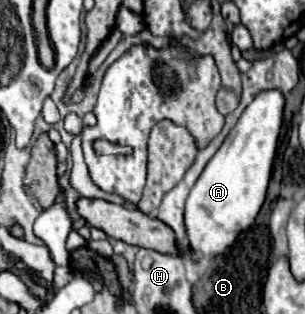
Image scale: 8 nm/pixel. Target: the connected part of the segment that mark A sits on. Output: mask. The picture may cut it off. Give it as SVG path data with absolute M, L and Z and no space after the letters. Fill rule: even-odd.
M260 91L244 109L236 127L228 133L192 187L186 201L186 231L190 241L190 257L194 261L224 253L228 245L232 245L236 237L254 223L266 197L282 127L282 113L282 91Z

